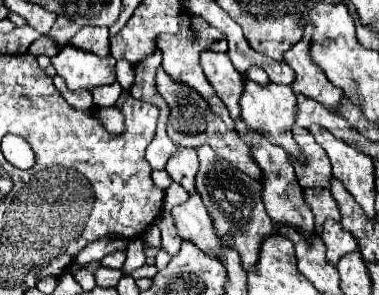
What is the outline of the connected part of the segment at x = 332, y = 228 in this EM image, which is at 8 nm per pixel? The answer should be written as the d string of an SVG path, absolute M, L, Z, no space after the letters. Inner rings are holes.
M328 219L324 223L320 239L326 245L326 261L330 265L336 265L342 255L348 255L348 253L354 253L360 249L356 237L352 233L348 233L346 229L342 229L342 225L338 221L332 221L332 219Z

